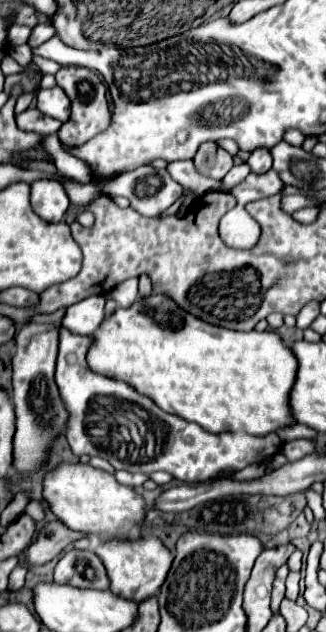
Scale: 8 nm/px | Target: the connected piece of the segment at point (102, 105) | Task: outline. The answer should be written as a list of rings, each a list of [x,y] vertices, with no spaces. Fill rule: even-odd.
[[[61,67],[55,77],[57,77],[57,85],[67,93],[67,97],[73,103],[71,105],[71,117],[67,123],[63,123],[63,127],[59,129],[57,135],[59,135],[63,145],[79,147],[79,145],[87,143],[89,137],[99,135],[103,129],[107,129],[107,125],[111,125],[107,87],[95,71],[85,69],[85,67]]]

